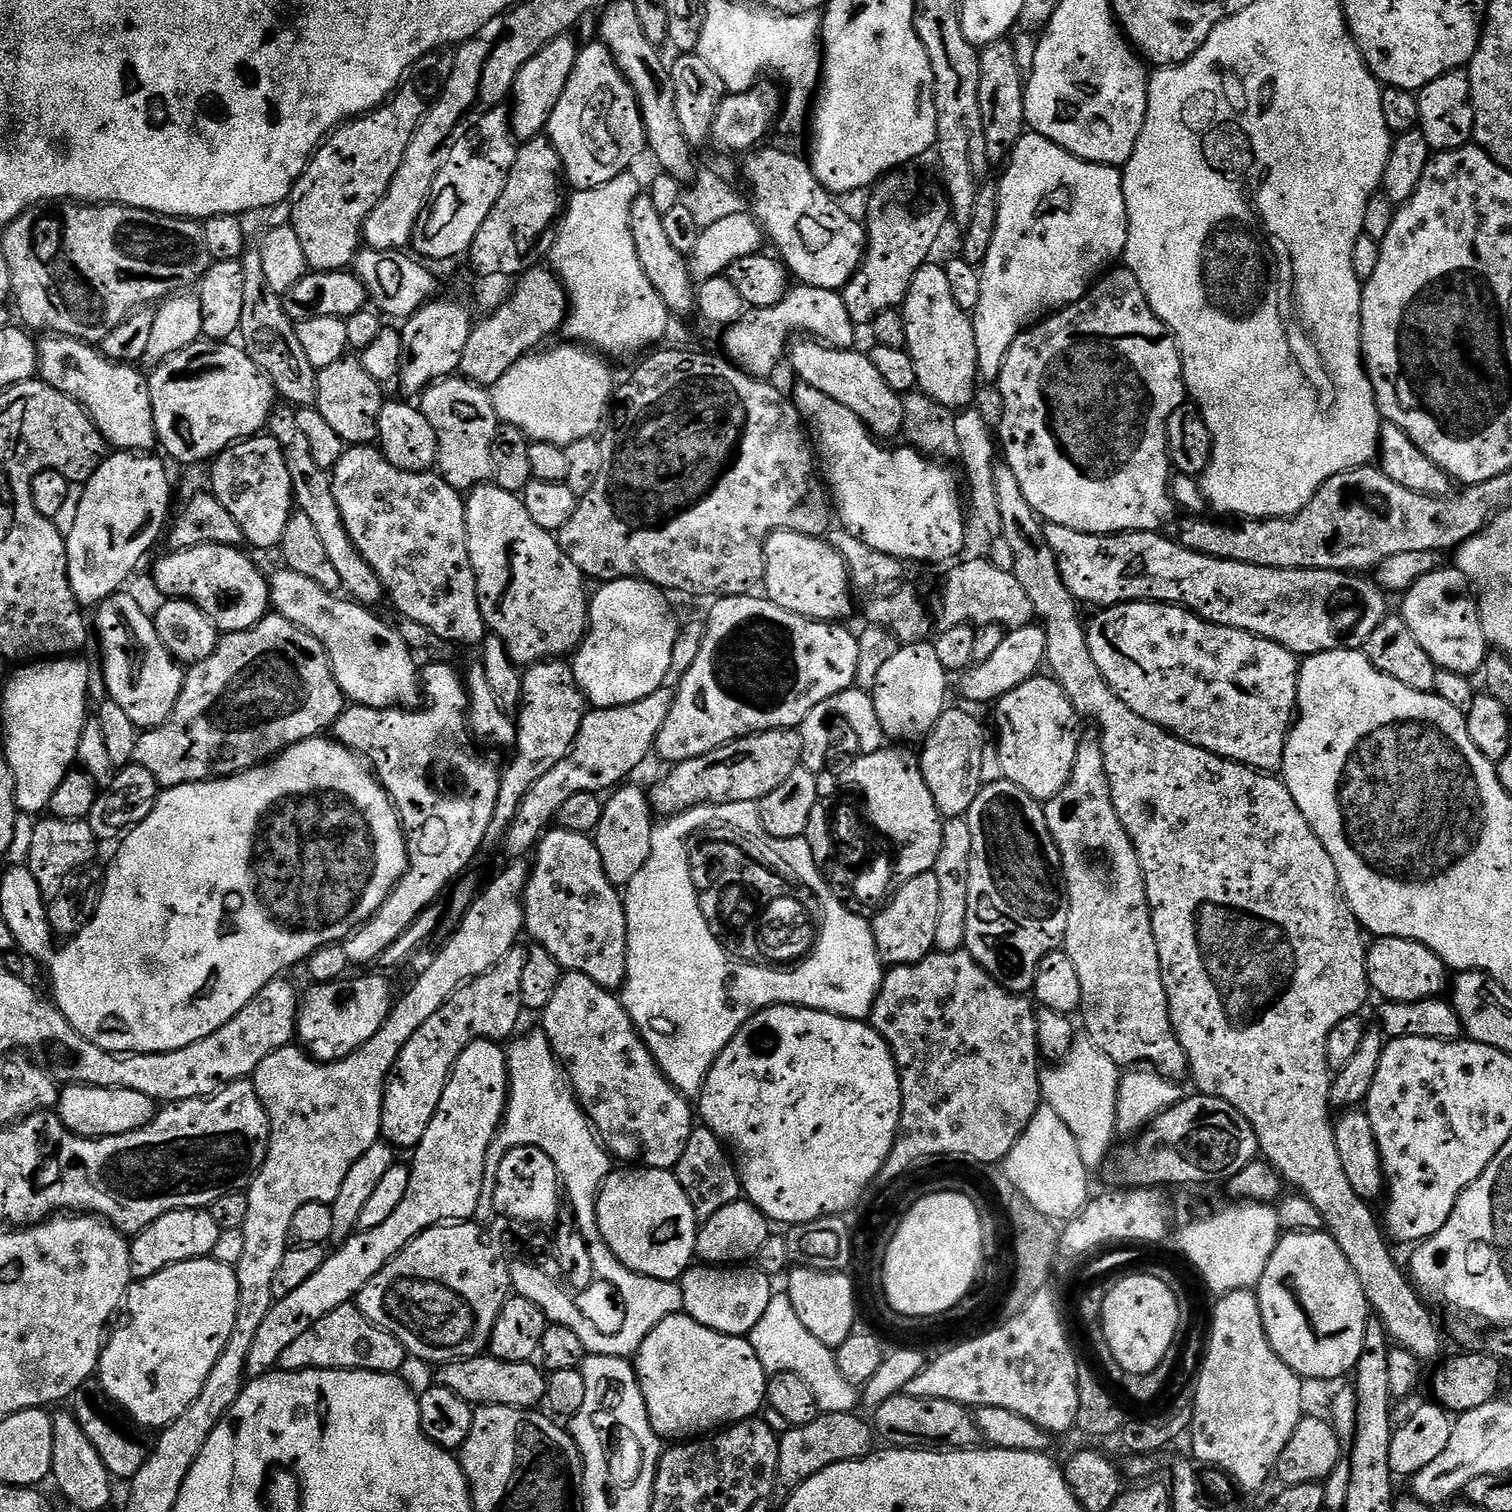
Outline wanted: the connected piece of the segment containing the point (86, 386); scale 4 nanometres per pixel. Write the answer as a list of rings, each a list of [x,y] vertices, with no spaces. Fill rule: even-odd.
[[[45,335],[39,341],[38,351],[39,379],[78,402],[78,406],[84,408],[102,434],[105,445],[121,452],[141,454],[157,447],[154,406],[150,402],[148,376],[140,373],[139,367],[109,360],[97,345],[69,336]]]

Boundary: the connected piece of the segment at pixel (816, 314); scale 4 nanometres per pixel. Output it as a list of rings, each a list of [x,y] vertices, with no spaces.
[[[796,286],[789,291],[778,307],[753,311],[737,320],[725,332],[728,333],[724,336],[723,351],[727,359],[749,372],[751,376],[768,378],[779,366],[780,359],[783,356],[785,359],[786,349],[795,332],[804,332],[800,334],[807,334],[833,348],[851,349],[855,345],[852,343],[856,340],[858,326],[850,318],[850,310],[846,310],[846,302],[840,292]]]

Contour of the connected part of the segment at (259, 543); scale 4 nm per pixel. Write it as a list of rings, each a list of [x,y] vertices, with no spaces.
[[[257,434],[221,452],[210,467],[210,491],[242,526],[245,541],[256,548],[279,549],[294,511],[290,466],[280,443],[270,434]]]

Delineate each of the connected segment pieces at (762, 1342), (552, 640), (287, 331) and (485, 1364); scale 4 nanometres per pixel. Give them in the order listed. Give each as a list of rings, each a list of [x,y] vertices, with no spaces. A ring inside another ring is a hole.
[[[787,1294],[773,1295],[770,1306],[766,1306],[766,1314],[762,1314],[758,1326],[750,1333],[750,1339],[765,1372],[789,1372],[810,1382],[810,1390],[814,1390],[814,1398],[818,1398],[821,1413],[857,1411],[857,1385],[846,1382],[842,1370],[838,1370],[835,1351],[818,1342],[818,1338],[802,1326],[798,1314],[794,1314],[794,1302],[790,1302]]]
[[[489,482],[480,485],[479,488],[473,488],[467,493],[466,503],[464,505],[467,516],[468,526],[468,545],[470,546],[470,562],[474,566],[474,574],[476,575],[476,585],[478,586],[478,594],[480,595],[480,609],[484,615],[484,622],[489,633],[492,632],[497,641],[503,644],[504,651],[508,653],[513,661],[516,660],[523,666],[531,666],[540,663],[541,660],[554,660],[557,658],[567,657],[569,654],[575,653],[580,645],[584,642],[584,636],[588,632],[588,606],[590,603],[589,589],[584,589],[586,577],[584,573],[578,570],[578,566],[574,566],[574,562],[570,562],[563,550],[560,549],[560,541],[553,533],[542,530],[542,526],[538,526],[538,522],[534,522],[534,518],[530,518],[530,514],[526,510],[523,499],[515,492],[507,492],[501,488],[497,488],[495,483]]]
[[[259,247],[245,248],[240,260],[244,271],[246,286],[246,302],[242,306],[242,322],[238,333],[239,343],[247,356],[267,373],[276,388],[277,395],[295,407],[313,407],[316,403],[317,369],[310,366],[310,358],[306,358],[306,350],[302,350],[302,342],[298,342],[297,323],[286,314],[286,306],[281,293],[270,286],[266,274],[262,271],[262,254]]]
[[[481,1354],[469,1360],[455,1360],[449,1364],[441,1364],[435,1369],[435,1372],[435,1383],[439,1387],[454,1390],[454,1394],[458,1394],[458,1398],[462,1398],[467,1404],[473,1406],[497,1404],[498,1406],[536,1410],[545,1403],[544,1395],[548,1389],[548,1382],[545,1373],[532,1362],[502,1362],[491,1354]]]

